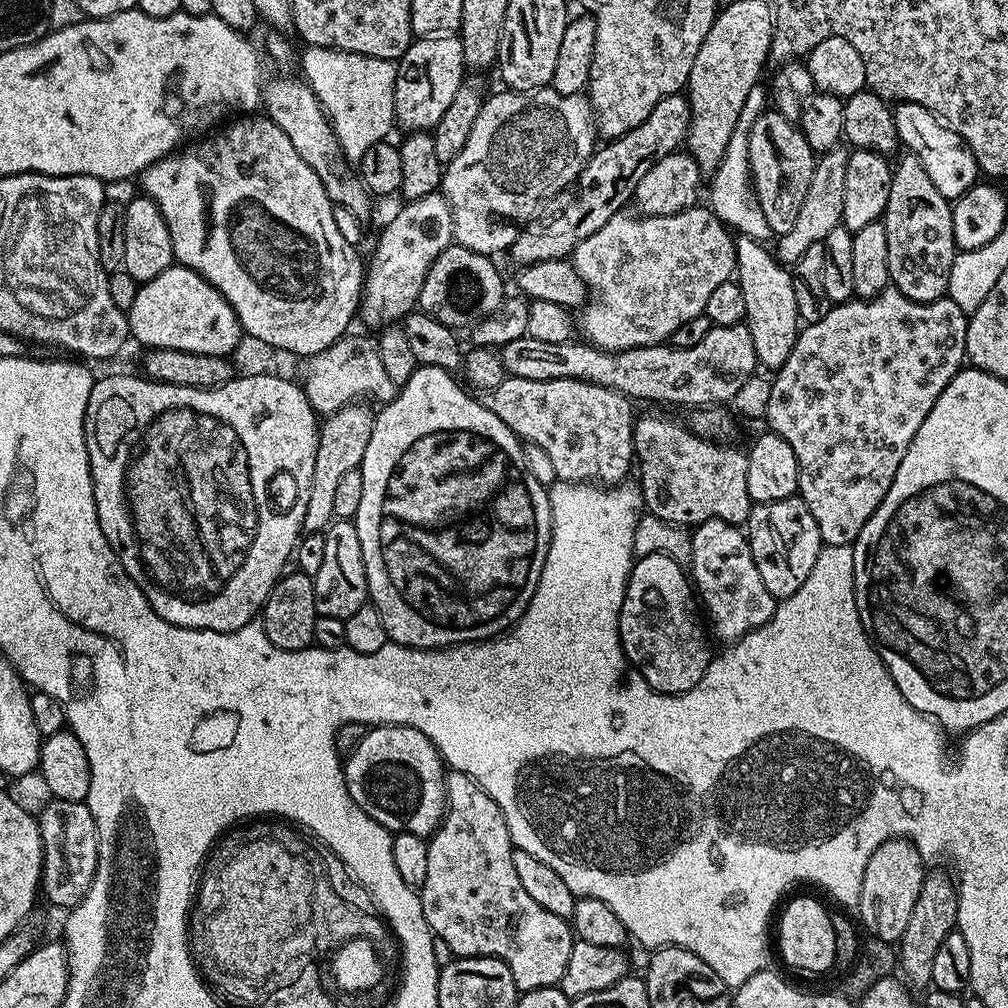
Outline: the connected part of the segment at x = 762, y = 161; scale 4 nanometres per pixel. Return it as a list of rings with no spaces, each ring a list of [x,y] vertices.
[[[775,110],[764,112],[751,121],[748,130],[748,150],[750,165],[750,187],[759,204],[766,222],[777,237],[794,227],[794,218],[802,210],[802,198],[810,187],[810,174],[814,174],[817,153],[806,142],[803,132],[793,121]]]

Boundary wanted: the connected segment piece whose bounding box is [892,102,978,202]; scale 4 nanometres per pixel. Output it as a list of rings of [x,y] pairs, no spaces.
[[[900,102],[892,108],[892,117],[896,127],[896,139],[904,144],[911,155],[922,162],[930,182],[934,182],[938,194],[942,194],[950,202],[955,202],[965,191],[978,180],[978,161],[968,149],[964,139],[948,127],[935,112],[926,110],[918,102]]]

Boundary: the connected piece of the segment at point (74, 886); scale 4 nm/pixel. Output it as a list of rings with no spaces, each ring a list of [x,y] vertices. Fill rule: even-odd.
[[[53,798],[38,815],[44,867],[41,869],[41,887],[50,903],[71,910],[80,904],[94,878],[98,866],[98,830],[94,826],[94,814],[87,803],[66,802]]]

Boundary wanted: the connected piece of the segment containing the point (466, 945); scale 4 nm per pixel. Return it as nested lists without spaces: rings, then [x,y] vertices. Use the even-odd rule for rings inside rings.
[[[449,771],[444,785],[448,795],[444,819],[427,841],[424,885],[418,888],[422,914],[426,914],[432,935],[445,940],[453,957],[493,956],[502,961],[521,993],[557,987],[562,974],[566,974],[566,962],[570,962],[574,943],[569,921],[558,914],[550,914],[550,910],[542,910],[542,906],[526,894],[518,873],[514,871],[514,845],[498,802],[494,802],[494,798],[490,798],[490,794],[486,794],[486,790],[479,788],[464,772]]]

